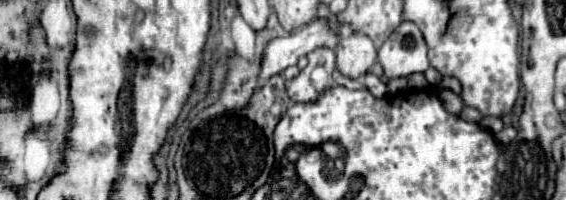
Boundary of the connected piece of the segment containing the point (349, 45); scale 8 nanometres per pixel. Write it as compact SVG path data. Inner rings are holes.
M352 33L348 37L342 37L336 53L336 67L344 77L358 79L370 71L370 67L376 63L376 47L370 37L362 33Z

